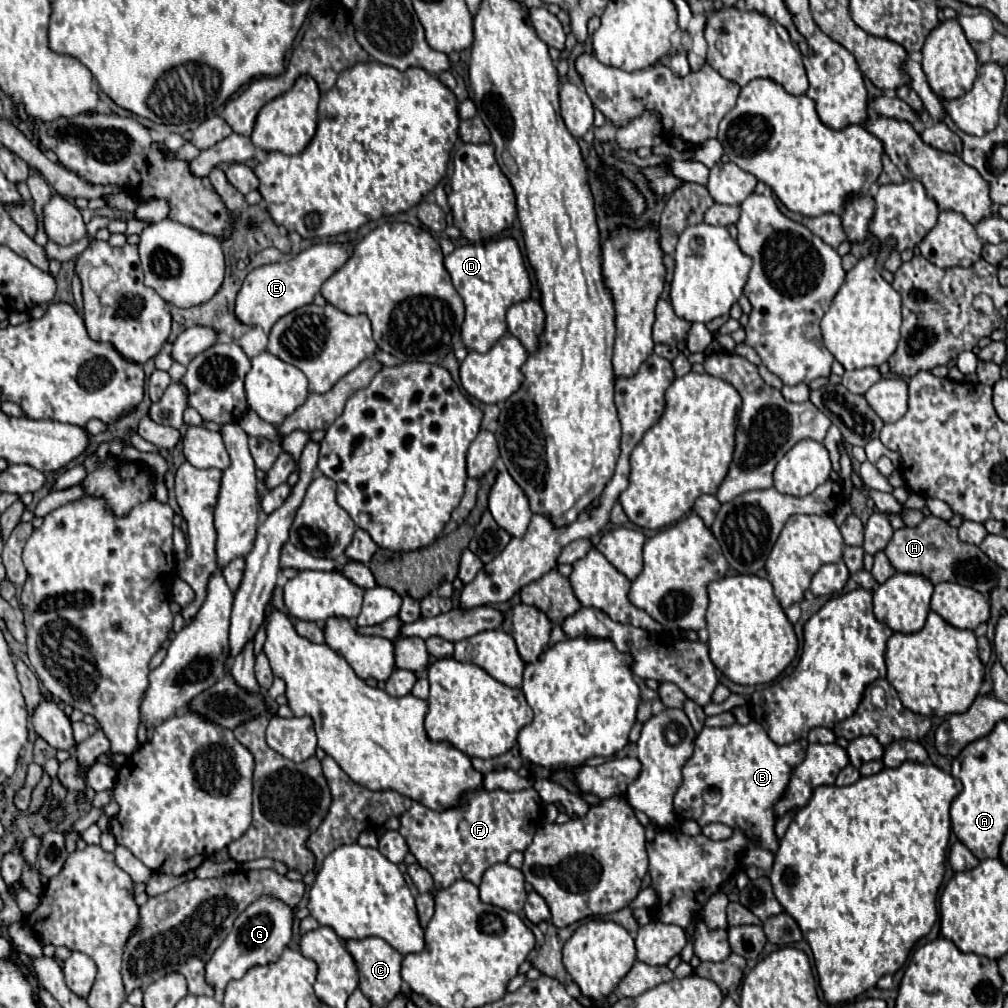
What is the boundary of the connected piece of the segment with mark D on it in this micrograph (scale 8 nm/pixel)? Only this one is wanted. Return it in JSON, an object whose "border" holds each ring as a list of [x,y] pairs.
{"border":[[[513,238],[489,240],[485,244],[467,244],[455,248],[445,256],[445,268],[453,280],[455,290],[465,302],[465,320],[461,324],[461,340],[467,350],[487,352],[505,332],[505,312],[511,304],[529,298],[531,280],[527,276],[521,250]]]}

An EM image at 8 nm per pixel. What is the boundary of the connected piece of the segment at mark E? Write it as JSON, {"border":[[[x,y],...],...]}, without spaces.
{"border":[[[317,244],[309,246],[307,250],[299,252],[289,262],[273,262],[259,268],[253,268],[247,278],[243,280],[243,286],[235,300],[235,316],[241,324],[247,326],[261,326],[267,334],[271,326],[283,318],[285,314],[307,306],[313,302],[313,296],[319,292],[321,284],[339,270],[347,258],[351,256],[351,246],[343,244]]]}

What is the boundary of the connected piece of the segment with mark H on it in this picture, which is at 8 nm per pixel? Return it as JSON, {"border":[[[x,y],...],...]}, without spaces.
{"border":[[[927,516],[915,528],[895,530],[891,542],[885,548],[885,554],[897,572],[919,574],[929,578],[933,584],[953,582],[969,586],[985,596],[989,596],[993,588],[997,588],[997,576],[1001,572],[1001,568],[993,560],[989,560],[989,556],[985,556],[979,546],[961,542],[957,528],[935,516]]]}

